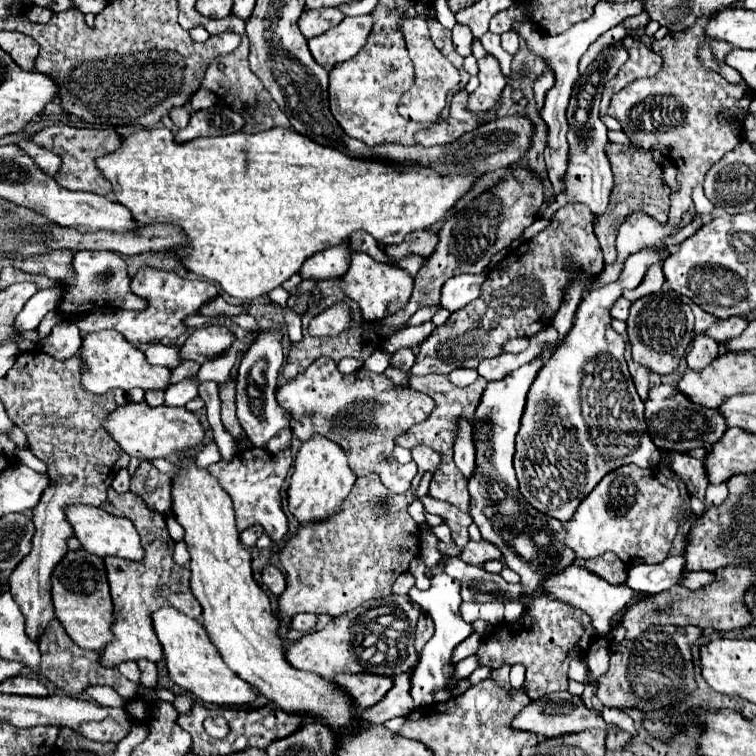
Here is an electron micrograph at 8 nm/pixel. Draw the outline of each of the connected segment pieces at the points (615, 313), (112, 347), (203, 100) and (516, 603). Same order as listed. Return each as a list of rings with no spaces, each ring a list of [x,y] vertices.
[[[617,299],[613,303],[613,309],[611,309],[611,317],[613,319],[621,319],[621,321],[627,321],[627,315],[629,315],[629,307],[631,307],[631,301],[627,299]]]
[[[97,331],[81,335],[83,343],[79,349],[79,355],[83,359],[81,367],[81,385],[85,391],[93,393],[107,393],[109,389],[121,387],[123,391],[131,391],[135,387],[149,391],[149,389],[167,389],[169,387],[169,375],[171,371],[167,367],[153,367],[145,361],[145,353],[141,349],[135,349],[121,337],[117,331]]]
[[[201,87],[201,89],[197,89],[197,91],[191,95],[191,99],[189,99],[191,111],[201,111],[201,109],[205,109],[205,107],[211,107],[215,99],[217,99],[215,93],[211,93],[211,91],[207,91],[207,89]]]
[[[512,600],[511,603],[505,604],[505,621],[511,623],[511,621],[517,621],[521,617],[525,607],[520,600]]]

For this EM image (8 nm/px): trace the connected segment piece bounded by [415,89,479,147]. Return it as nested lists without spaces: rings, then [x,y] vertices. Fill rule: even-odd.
[[[465,89],[459,91],[459,93],[455,93],[453,99],[451,99],[449,117],[447,117],[445,121],[433,123],[431,127],[427,127],[427,129],[423,129],[423,131],[417,131],[415,141],[417,141],[419,145],[425,145],[425,147],[445,145],[445,143],[451,143],[451,141],[459,139],[461,135],[477,129],[477,127],[479,127],[479,121],[475,119],[473,113],[469,113],[469,111],[465,109],[467,97],[469,97],[469,93],[467,93]]]

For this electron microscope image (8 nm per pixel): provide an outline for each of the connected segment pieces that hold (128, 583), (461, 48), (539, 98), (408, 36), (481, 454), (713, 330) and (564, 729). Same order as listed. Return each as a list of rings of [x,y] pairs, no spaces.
[[[109,489],[105,503],[101,503],[101,509],[109,511],[111,515],[127,517],[133,521],[135,529],[139,531],[141,545],[145,549],[145,557],[139,563],[125,561],[125,559],[115,559],[115,557],[105,557],[105,569],[107,569],[107,579],[111,587],[111,597],[113,597],[113,609],[115,609],[115,619],[111,625],[113,631],[113,641],[99,653],[99,663],[107,669],[117,667],[125,661],[139,661],[147,659],[153,663],[159,663],[163,659],[163,649],[157,641],[157,635],[153,631],[153,621],[151,621],[151,611],[157,607],[173,607],[189,617],[199,619],[201,617],[201,605],[191,593],[189,587],[189,577],[191,573],[185,567],[179,567],[173,561],[173,547],[175,541],[169,537],[167,527],[165,527],[165,517],[157,511],[147,509],[145,501],[137,497],[135,493],[115,493]]]
[[[455,25],[453,27],[453,45],[455,45],[455,49],[461,57],[471,55],[471,43],[473,41],[475,41],[475,37],[469,31],[469,27],[465,27],[465,25]]]
[[[545,65],[545,71],[535,79],[533,83],[533,89],[535,89],[535,103],[537,103],[537,111],[543,109],[543,103],[545,103],[545,95],[547,91],[553,87],[555,83],[555,75],[553,75],[553,69],[549,65]]]
[[[417,3],[417,17],[403,17],[399,29],[405,37],[407,49],[409,49],[409,57],[413,61],[415,67],[415,83],[411,85],[411,89],[401,97],[399,101],[399,113],[401,117],[409,119],[409,121],[419,121],[419,123],[433,123],[439,119],[443,107],[445,107],[445,99],[451,87],[455,87],[459,83],[459,71],[449,63],[447,57],[441,55],[441,51],[433,45],[431,37],[429,37],[429,29],[427,29],[427,19],[425,13],[429,13],[431,17],[435,17],[435,9],[427,7],[425,3]]]
[[[537,357],[537,359],[521,365],[519,369],[511,371],[501,381],[491,381],[487,385],[485,393],[481,395],[481,401],[477,405],[477,413],[473,415],[473,421],[475,421],[477,473],[473,473],[473,477],[469,477],[469,495],[471,495],[471,501],[473,501],[473,505],[469,505],[469,513],[473,517],[473,523],[479,527],[481,537],[491,541],[493,545],[497,545],[503,551],[503,559],[505,559],[507,567],[511,567],[515,573],[521,575],[521,585],[524,586],[524,592],[520,596],[530,595],[545,577],[549,577],[553,573],[559,573],[561,569],[565,569],[567,565],[571,565],[575,561],[575,553],[563,545],[563,537],[565,537],[563,525],[557,519],[553,519],[553,517],[549,517],[545,513],[539,513],[537,509],[533,509],[521,497],[519,487],[517,487],[517,479],[515,479],[515,469],[513,469],[515,435],[519,431],[519,421],[521,421],[521,415],[523,415],[525,397],[527,397],[527,391],[529,391],[537,371],[541,369],[541,365],[543,365],[543,361]]]
[[[729,317],[725,321],[713,323],[705,333],[709,337],[721,337],[721,341],[725,341],[725,339],[733,339],[733,337],[741,335],[747,325],[749,325],[747,317]]]
[[[567,691],[551,693],[551,695],[537,699],[537,701],[531,701],[529,707],[521,709],[521,713],[517,713],[517,717],[513,719],[513,729],[537,733],[541,737],[559,737],[559,735],[579,733],[583,729],[595,729],[595,727],[607,731],[613,725],[607,725],[601,715],[595,715],[593,709],[587,709],[581,703],[581,697],[571,697],[571,693],[567,693]]]

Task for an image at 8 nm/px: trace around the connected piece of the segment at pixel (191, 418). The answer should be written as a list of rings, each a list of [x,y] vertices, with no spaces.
[[[129,401],[127,405],[117,407],[113,413],[109,413],[109,419],[105,419],[103,425],[127,455],[147,461],[155,457],[179,455],[181,451],[199,445],[205,435],[197,415],[187,411],[185,407],[169,407],[169,405],[149,407],[145,401],[143,403]]]

